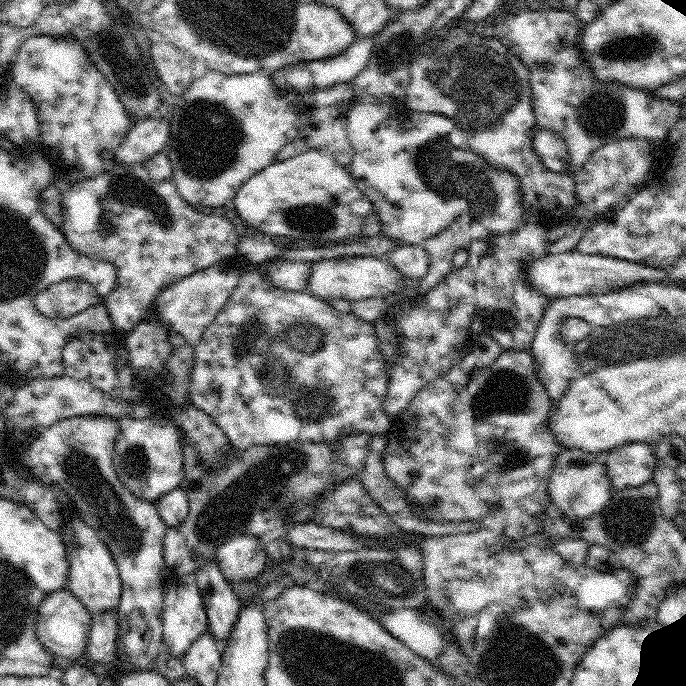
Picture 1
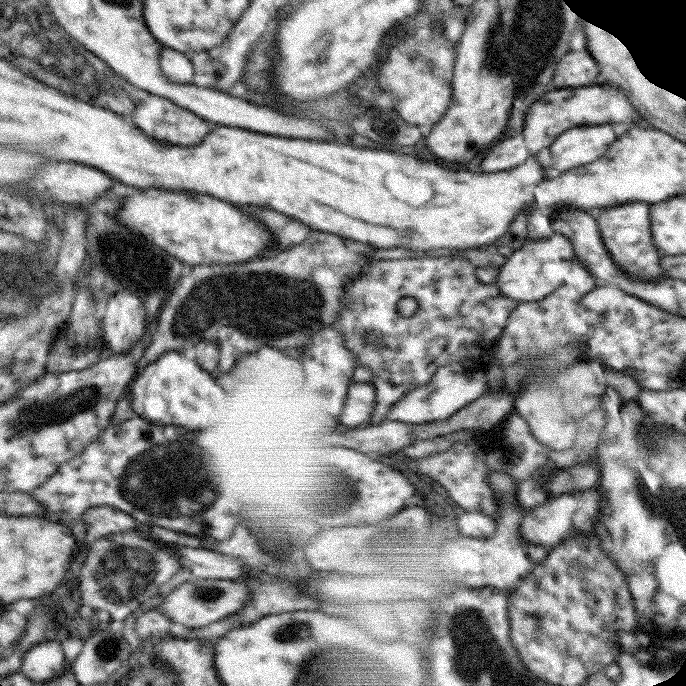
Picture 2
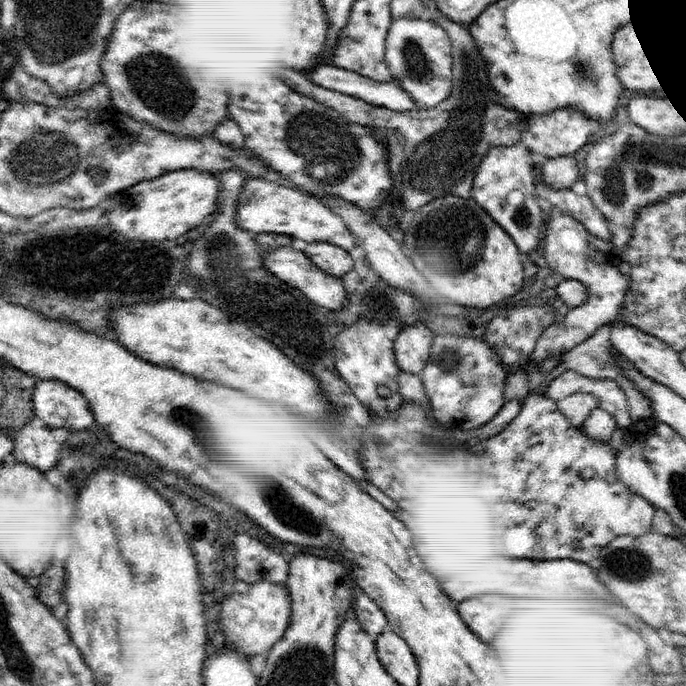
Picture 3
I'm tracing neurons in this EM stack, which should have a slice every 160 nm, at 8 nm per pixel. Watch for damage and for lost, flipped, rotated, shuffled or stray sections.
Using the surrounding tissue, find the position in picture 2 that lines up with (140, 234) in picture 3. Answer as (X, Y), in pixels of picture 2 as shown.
(131, 298)

